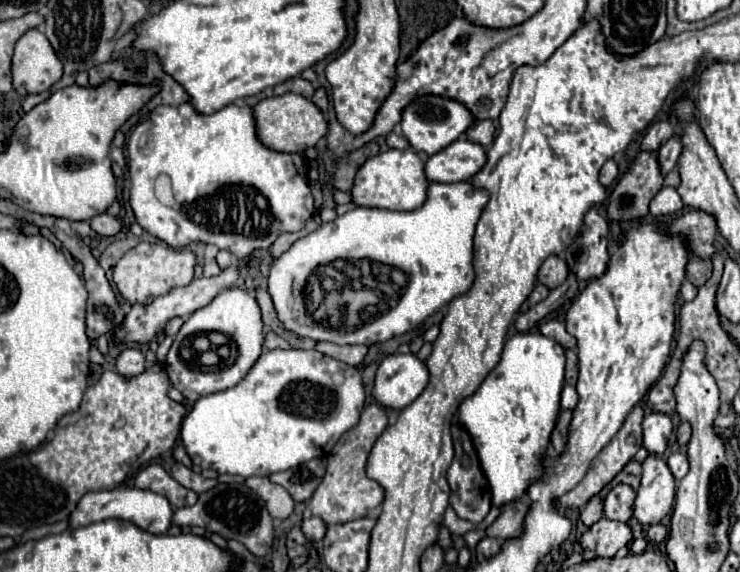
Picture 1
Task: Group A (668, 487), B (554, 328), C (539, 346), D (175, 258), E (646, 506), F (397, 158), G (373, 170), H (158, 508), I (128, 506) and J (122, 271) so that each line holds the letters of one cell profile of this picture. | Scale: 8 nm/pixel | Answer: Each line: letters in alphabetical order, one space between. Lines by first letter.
A E
B
C
D J
F G
H I

